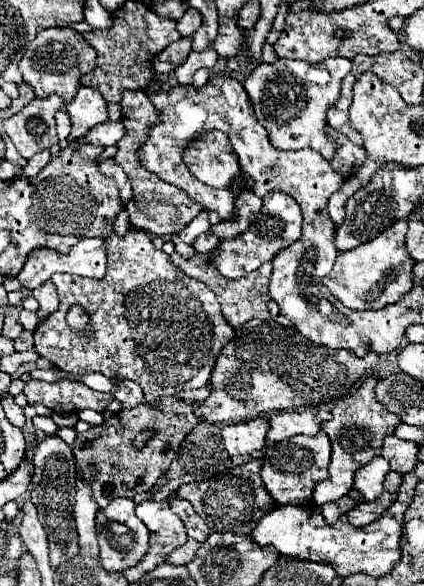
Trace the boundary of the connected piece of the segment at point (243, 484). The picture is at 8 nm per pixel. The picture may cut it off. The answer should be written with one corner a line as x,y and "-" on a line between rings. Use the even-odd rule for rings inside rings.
251,460
243,466
229,470
219,478
201,484
185,484
177,490
177,498
189,500
191,506
209,524
211,530
249,534
253,530
253,524
257,524
257,520
265,516
265,512
277,508
277,502
269,496
269,492
265,492
265,484
259,476
259,468
261,468
261,460

